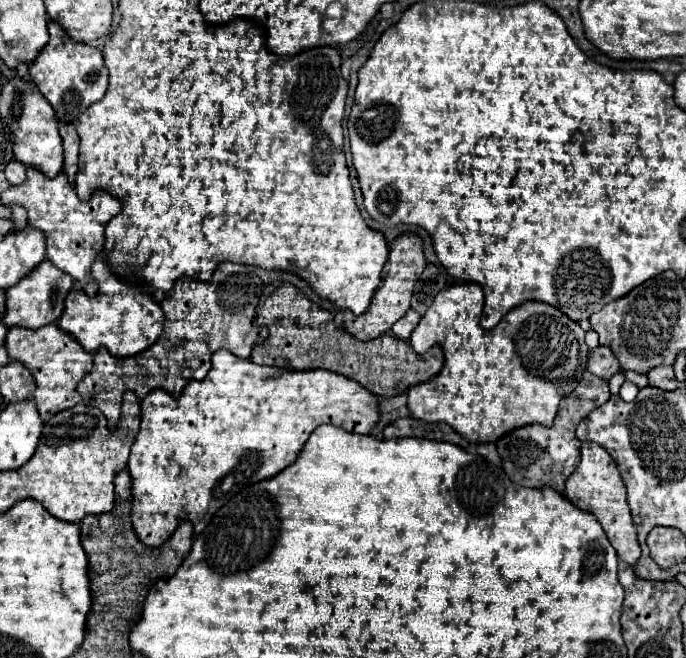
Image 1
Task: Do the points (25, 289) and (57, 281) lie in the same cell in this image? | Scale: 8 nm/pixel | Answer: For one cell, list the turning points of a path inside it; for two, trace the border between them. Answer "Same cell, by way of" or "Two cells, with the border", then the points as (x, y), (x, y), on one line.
Same cell, by way of (40, 283)

